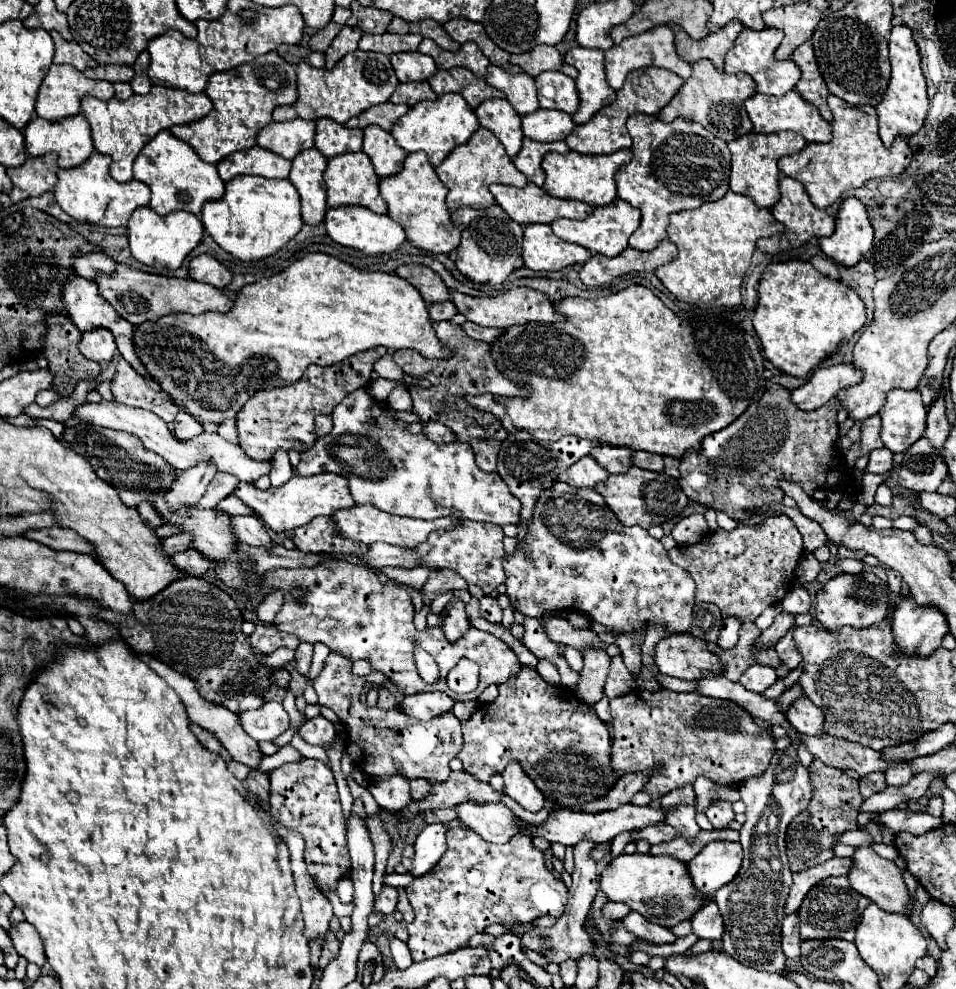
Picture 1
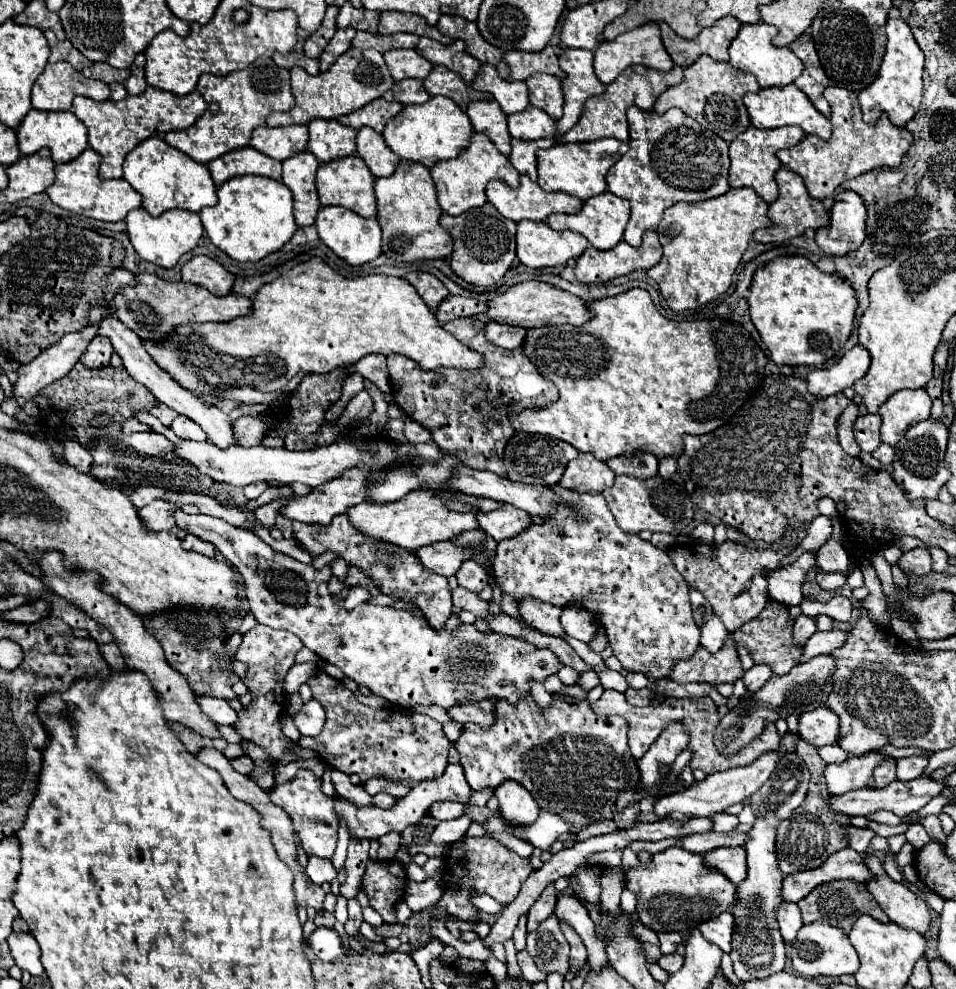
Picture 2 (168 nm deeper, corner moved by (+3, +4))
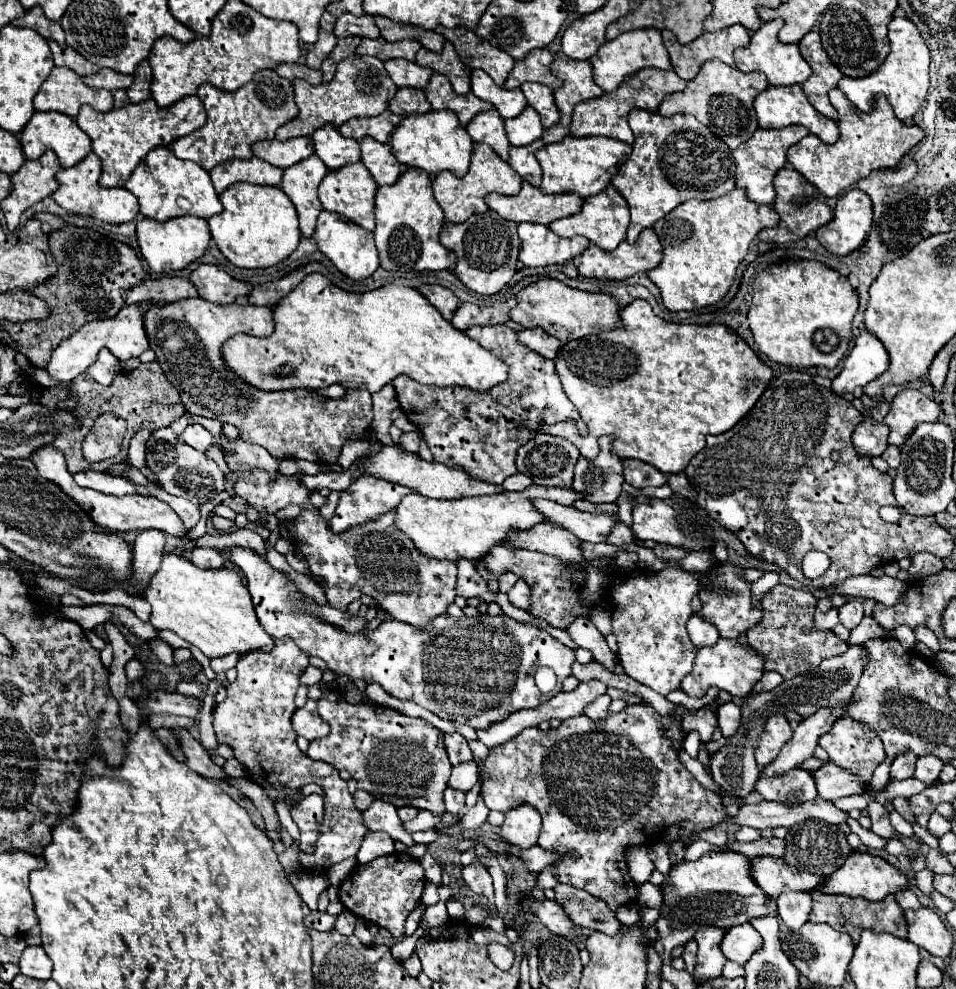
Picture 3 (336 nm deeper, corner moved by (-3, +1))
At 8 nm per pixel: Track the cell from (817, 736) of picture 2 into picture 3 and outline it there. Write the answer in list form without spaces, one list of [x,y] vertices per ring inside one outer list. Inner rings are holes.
[[[848,716],[838,718],[818,742],[836,766],[862,776],[866,784],[870,782],[874,768],[886,758],[880,738],[870,732],[866,724]]]

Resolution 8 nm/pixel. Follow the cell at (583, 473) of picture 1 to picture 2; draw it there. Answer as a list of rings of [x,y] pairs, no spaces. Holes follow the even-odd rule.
[[[580,453],[568,463],[560,485],[578,493],[602,493],[614,485],[614,477],[614,471],[592,453]]]

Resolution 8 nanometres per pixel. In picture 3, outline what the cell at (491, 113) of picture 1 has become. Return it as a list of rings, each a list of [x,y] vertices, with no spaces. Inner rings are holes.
[[[488,110],[482,112],[478,116],[474,116],[470,120],[470,124],[466,126],[468,134],[472,136],[474,142],[486,142],[494,148],[494,152],[502,158],[508,160],[510,154],[510,142],[506,138],[506,130],[504,130],[504,120],[498,114],[498,110]]]

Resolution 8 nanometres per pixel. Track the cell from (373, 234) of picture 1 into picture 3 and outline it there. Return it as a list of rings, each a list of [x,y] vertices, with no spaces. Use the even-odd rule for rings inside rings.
[[[322,210],[320,216],[318,216],[314,240],[318,244],[318,250],[322,254],[326,254],[334,262],[334,266],[342,274],[346,274],[348,278],[352,278],[352,280],[368,278],[380,266],[380,262],[378,262],[378,250],[376,250],[376,244],[374,244],[374,234],[368,232],[368,230],[362,230],[354,222],[342,218],[340,214]]]

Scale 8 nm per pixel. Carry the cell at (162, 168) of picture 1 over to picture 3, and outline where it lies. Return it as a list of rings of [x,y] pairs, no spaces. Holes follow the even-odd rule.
[[[158,146],[154,148],[132,172],[132,176],[126,182],[126,188],[138,198],[140,202],[140,214],[158,222],[166,222],[174,216],[200,216],[210,218],[218,212],[222,212],[220,198],[212,186],[212,180],[202,166],[196,166],[190,160],[180,160],[174,156],[170,148]]]

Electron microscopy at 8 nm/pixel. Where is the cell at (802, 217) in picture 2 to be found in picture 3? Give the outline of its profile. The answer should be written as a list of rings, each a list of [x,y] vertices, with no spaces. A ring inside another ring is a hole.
[[[782,168],[774,178],[774,186],[776,186],[774,210],[780,214],[780,224],[778,224],[778,228],[762,230],[758,234],[758,240],[762,240],[762,242],[796,242],[796,240],[808,236],[810,232],[818,230],[820,226],[826,226],[832,220],[832,210],[824,202],[824,196],[810,182],[806,182],[802,178],[802,174],[798,174],[796,170]]]

